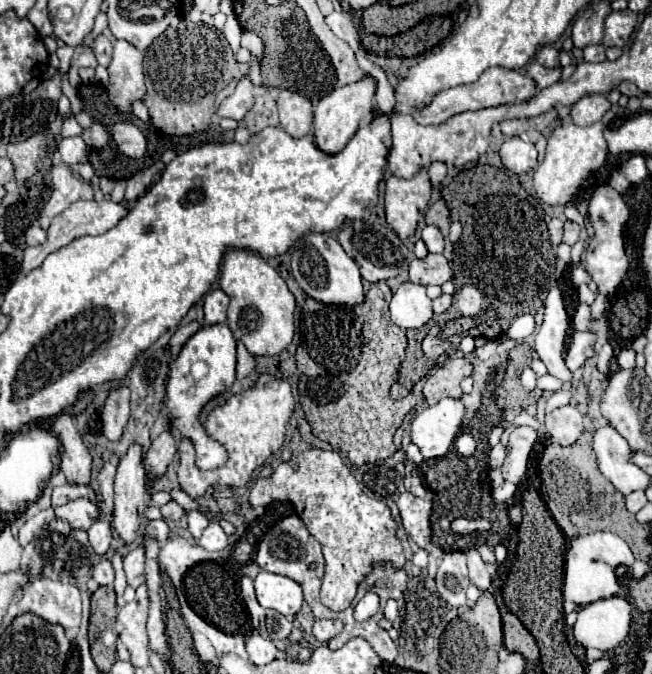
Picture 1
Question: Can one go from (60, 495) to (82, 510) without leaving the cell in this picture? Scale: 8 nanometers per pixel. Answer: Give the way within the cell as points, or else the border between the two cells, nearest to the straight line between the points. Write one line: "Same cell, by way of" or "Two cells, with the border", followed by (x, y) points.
Two cells, with the border (55, 509), (61, 507), (63, 504), (69, 503), (70, 501), (79, 498), (86, 498), (90, 501), (93, 501), (94, 503), (100, 504)

